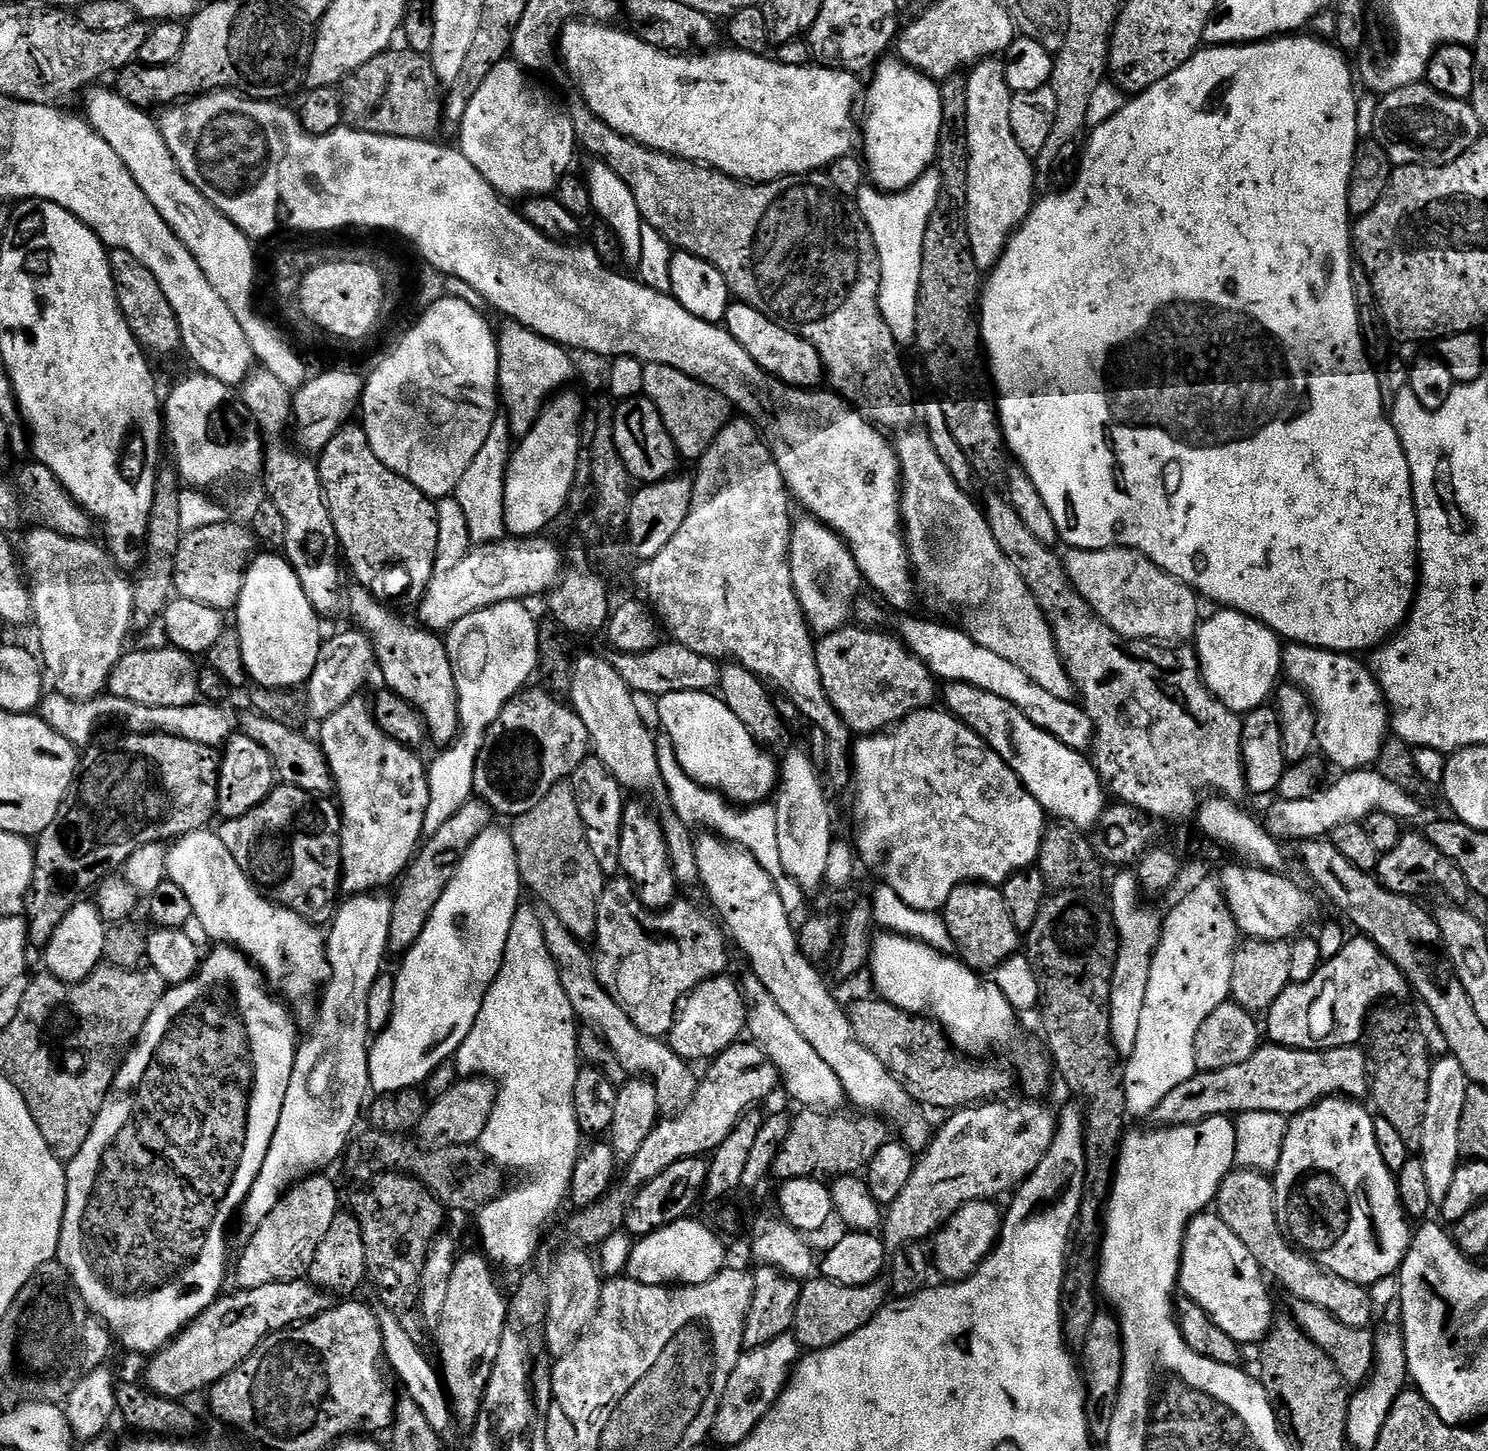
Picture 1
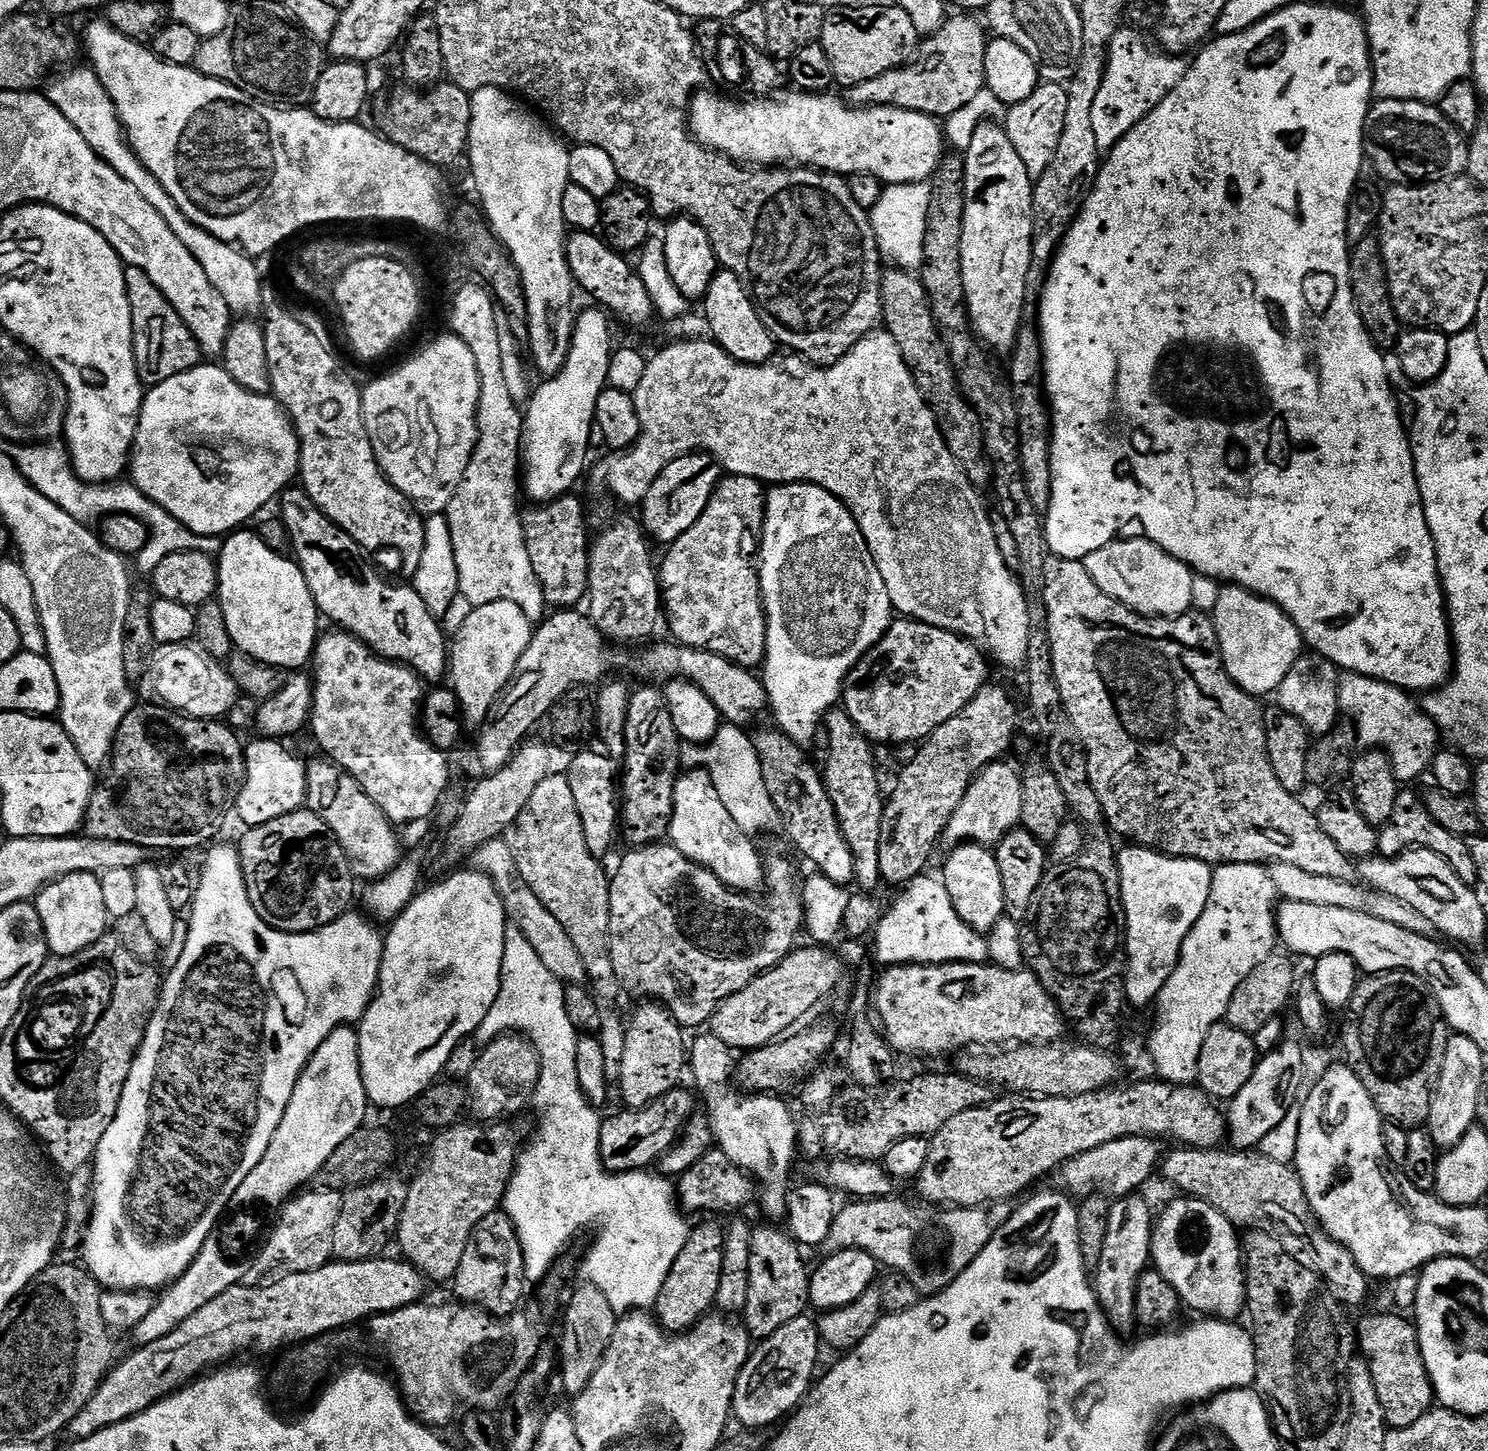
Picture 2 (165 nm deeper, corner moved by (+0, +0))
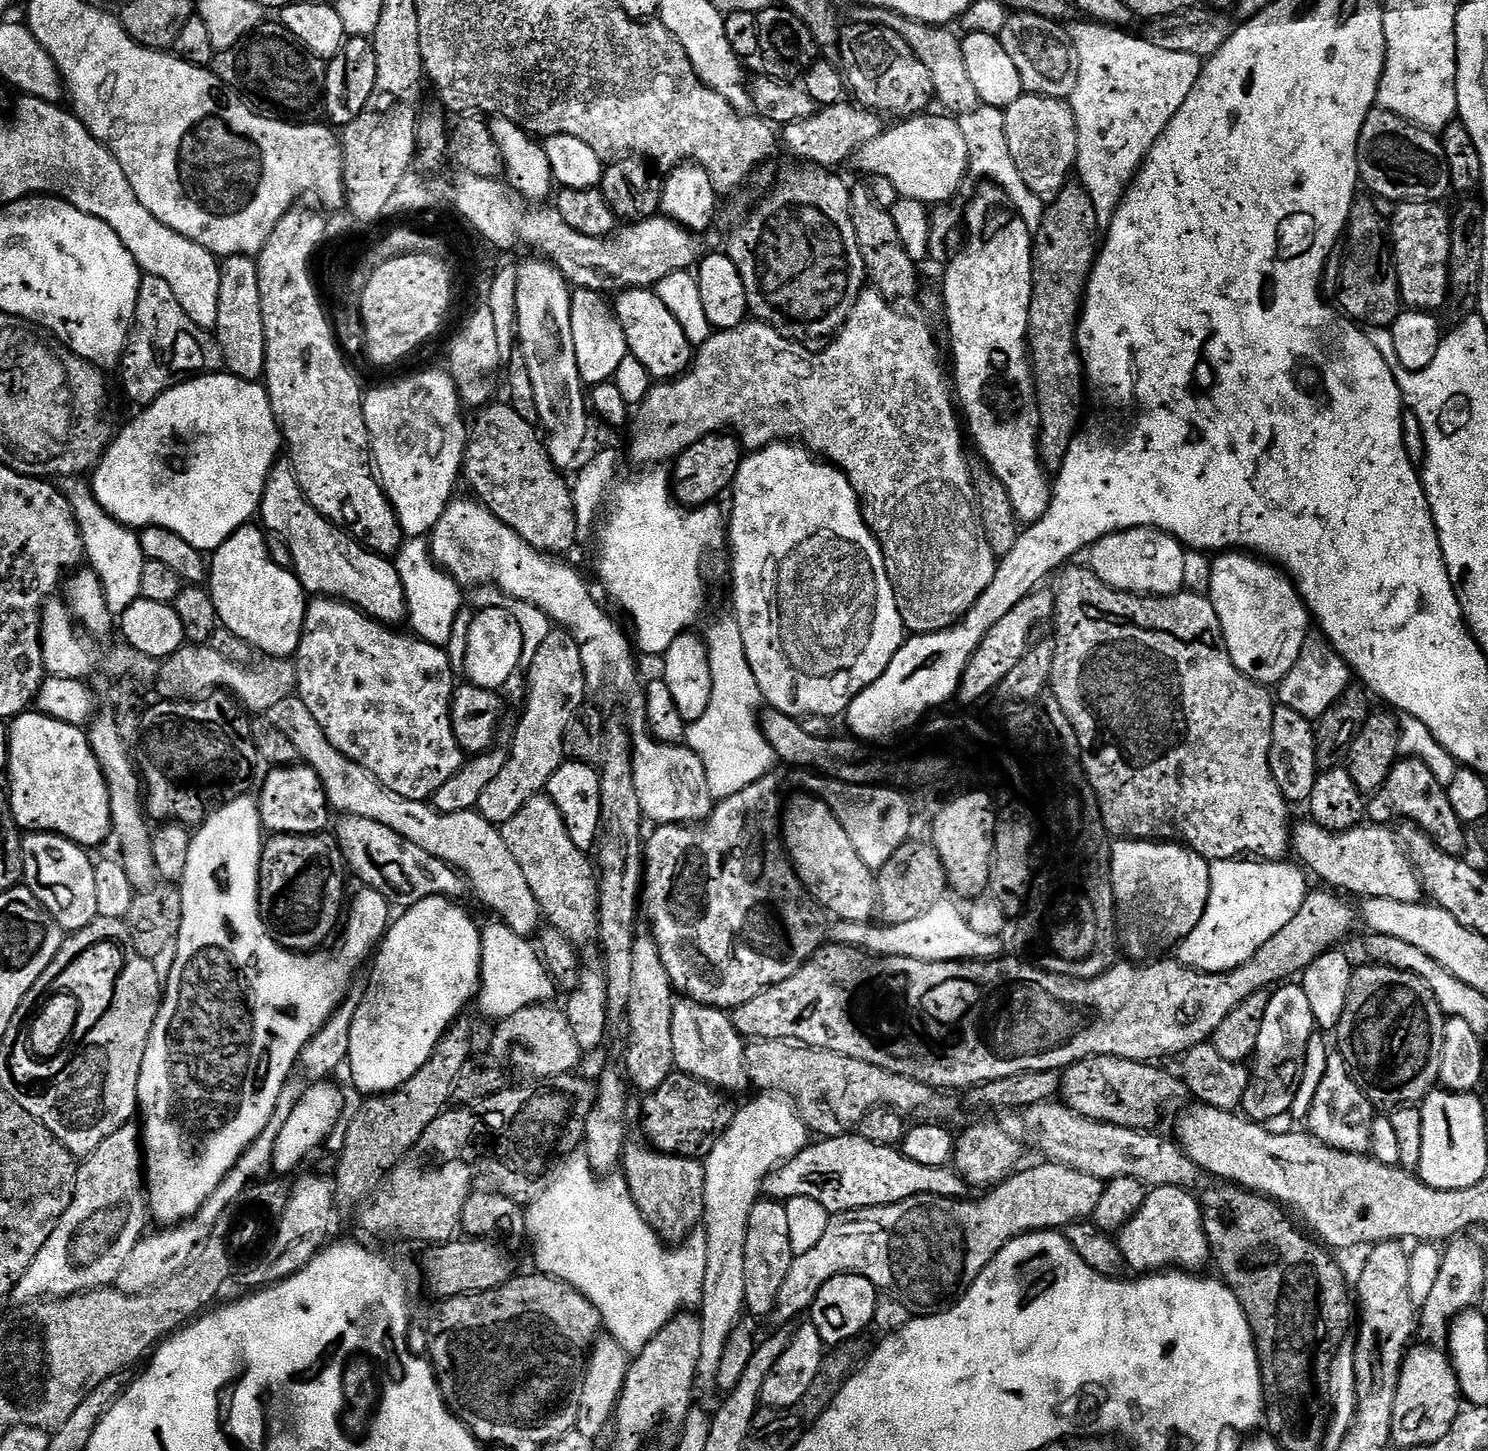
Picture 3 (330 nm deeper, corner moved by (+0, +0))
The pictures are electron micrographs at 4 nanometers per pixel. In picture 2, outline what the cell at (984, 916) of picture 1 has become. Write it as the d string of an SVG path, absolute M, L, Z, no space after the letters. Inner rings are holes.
M969 842L957 844L949 852L952 853L944 860L942 879L950 894L950 902L966 926L987 934L1005 915L1002 876L998 874L995 851L991 847Z

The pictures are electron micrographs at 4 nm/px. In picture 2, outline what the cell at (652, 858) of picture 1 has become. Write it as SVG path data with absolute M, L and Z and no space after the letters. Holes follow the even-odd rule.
M640 686L637 692L635 689L628 698L622 757L624 777L618 780L618 816L622 821L622 836L624 832L629 845L650 844L667 833L676 777L682 772L681 743L663 691L656 686Z

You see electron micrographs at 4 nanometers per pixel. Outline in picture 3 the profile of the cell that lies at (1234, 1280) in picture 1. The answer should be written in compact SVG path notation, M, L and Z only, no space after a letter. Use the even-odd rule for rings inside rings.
M1162 1186L1161 1188L1153 1188L1148 1193L1148 1197L1146 1198L1146 1202L1142 1206L1142 1210L1138 1212L1138 1214L1130 1220L1128 1224L1125 1224L1123 1228L1119 1229L1118 1232L1118 1243L1120 1249L1122 1250L1122 1258L1124 1259L1125 1265L1129 1269L1133 1268L1133 1273L1136 1274L1159 1274L1165 1270L1183 1270L1185 1272L1191 1272L1193 1274L1199 1273L1201 1270L1207 1269L1204 1268L1209 1267L1210 1257L1212 1254L1212 1247L1208 1244L1208 1235L1206 1234L1206 1230L1204 1229L1204 1210L1199 1199L1196 1200L1192 1197L1193 1193L1186 1188L1175 1188L1174 1186Z

